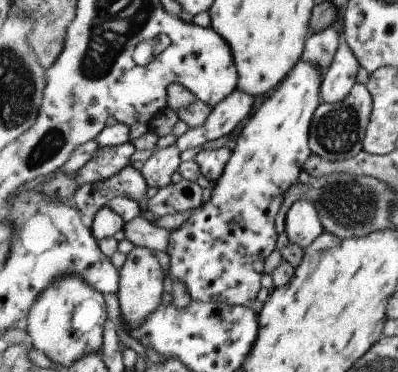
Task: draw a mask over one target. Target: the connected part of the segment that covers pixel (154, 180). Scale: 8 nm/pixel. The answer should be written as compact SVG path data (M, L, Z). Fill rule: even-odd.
M173 144L164 149L157 148L144 162L141 170L150 187L163 188L172 183L172 175L182 165L180 153L178 145Z

